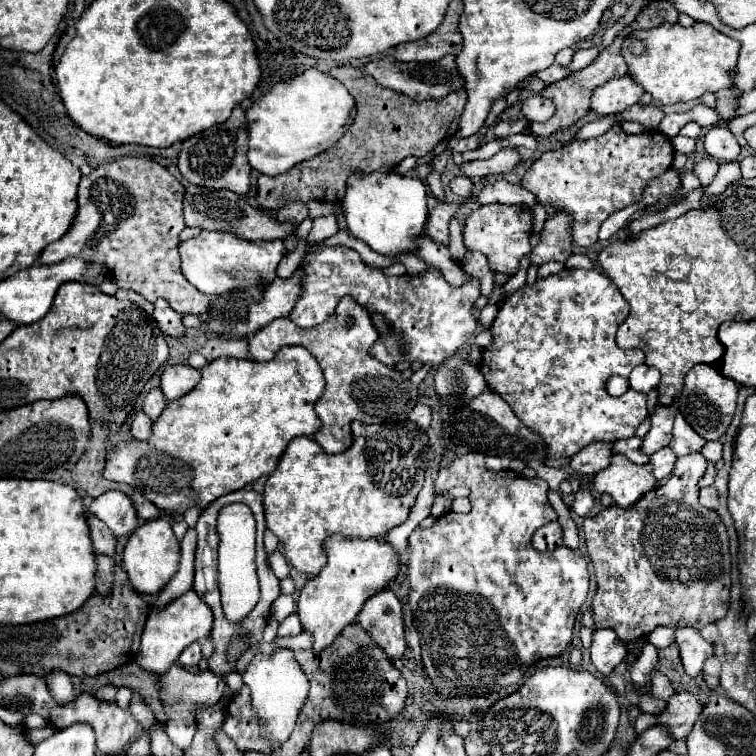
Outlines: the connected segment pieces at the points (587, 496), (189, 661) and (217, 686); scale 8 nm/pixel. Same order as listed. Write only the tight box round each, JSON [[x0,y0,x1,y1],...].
[[574,490,594,516],[178,642,200,666],[162,664,228,750]]

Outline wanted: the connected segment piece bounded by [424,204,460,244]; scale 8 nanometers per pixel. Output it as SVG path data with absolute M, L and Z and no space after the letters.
M438 204L436 208L432 208L424 232L442 244L448 244L448 222L456 214L458 206L460 204Z

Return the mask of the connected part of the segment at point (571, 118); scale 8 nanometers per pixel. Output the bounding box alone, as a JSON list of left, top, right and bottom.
[530,38,626,138]

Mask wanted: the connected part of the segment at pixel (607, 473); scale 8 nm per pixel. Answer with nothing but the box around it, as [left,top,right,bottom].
[594,454,656,508]

